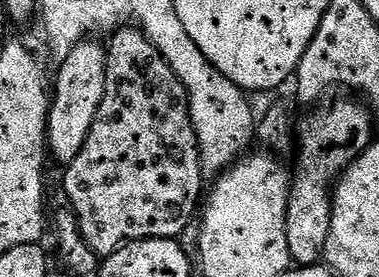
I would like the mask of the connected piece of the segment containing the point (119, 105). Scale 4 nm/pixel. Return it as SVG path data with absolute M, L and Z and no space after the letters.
M122 25L112 32L105 60L107 89L99 113L95 113L95 125L91 125L79 157L64 168L67 205L79 221L83 241L98 257L115 253L115 249L131 241L177 239L194 222L203 199L201 151L189 116L189 93L171 65L136 25Z

